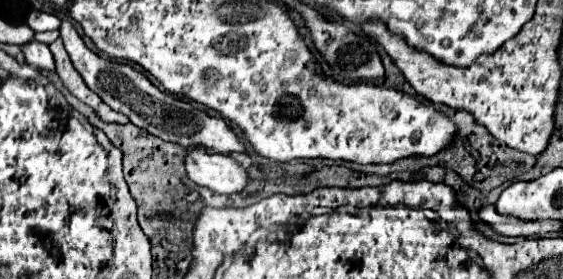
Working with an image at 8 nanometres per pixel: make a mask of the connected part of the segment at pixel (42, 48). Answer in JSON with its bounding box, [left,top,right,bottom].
[22,41,56,73]

